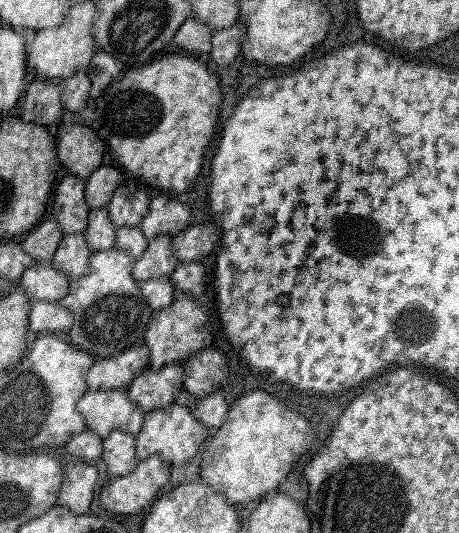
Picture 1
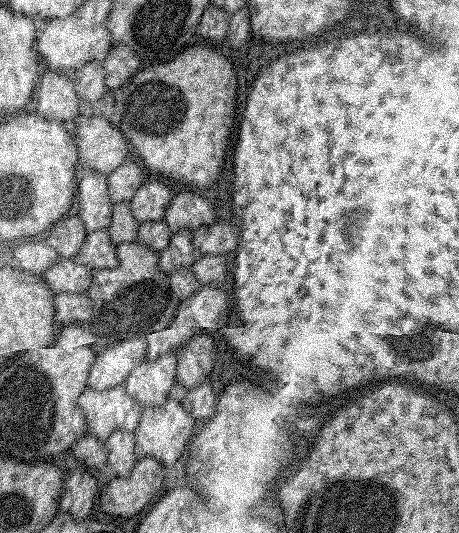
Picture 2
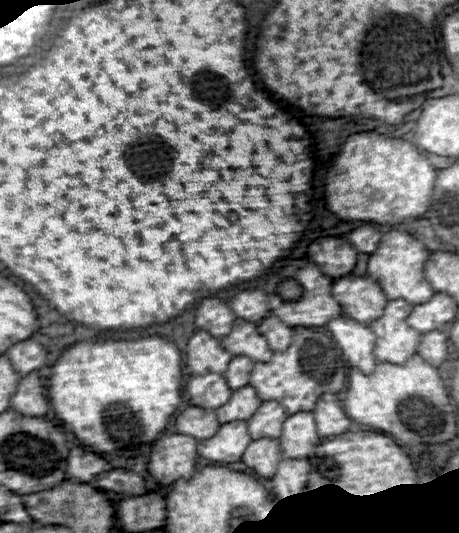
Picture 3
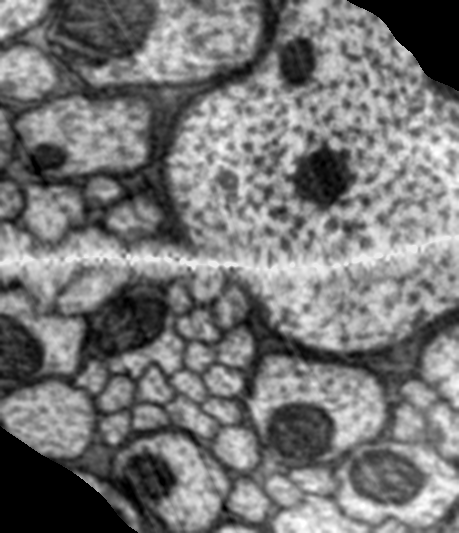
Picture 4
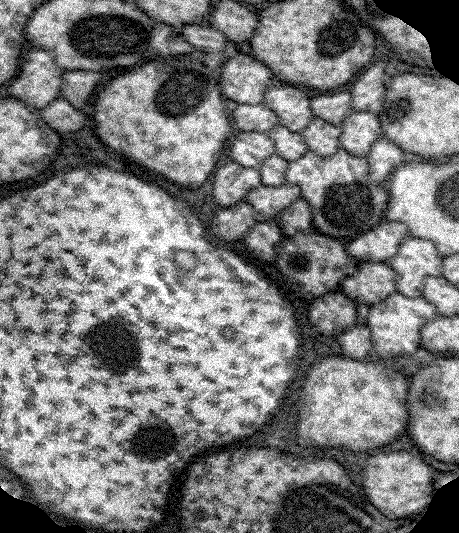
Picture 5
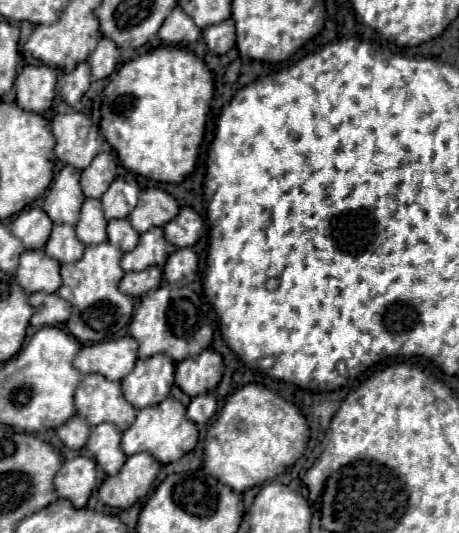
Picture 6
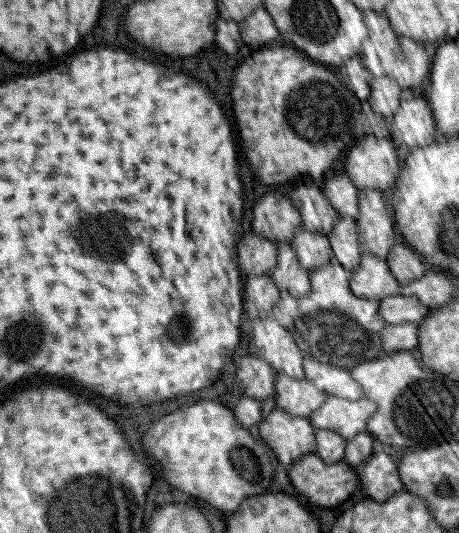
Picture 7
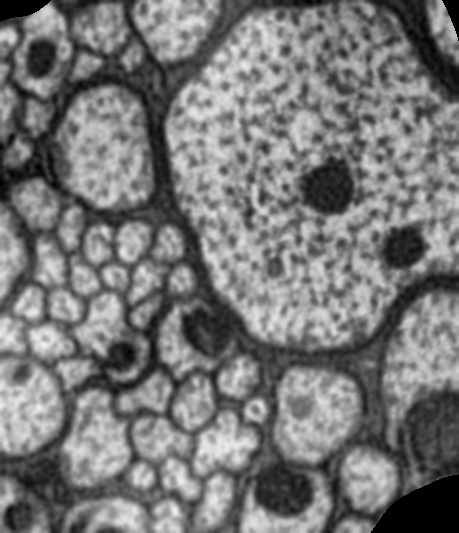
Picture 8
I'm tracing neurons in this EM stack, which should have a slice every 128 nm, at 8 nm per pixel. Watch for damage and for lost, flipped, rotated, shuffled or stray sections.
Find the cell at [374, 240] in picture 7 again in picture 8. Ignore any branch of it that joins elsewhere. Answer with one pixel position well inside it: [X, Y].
[48, 265]

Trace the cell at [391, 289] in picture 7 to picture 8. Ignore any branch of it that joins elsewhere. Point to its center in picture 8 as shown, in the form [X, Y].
[61, 305]

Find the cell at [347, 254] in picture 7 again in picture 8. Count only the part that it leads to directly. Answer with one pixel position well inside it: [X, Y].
[84, 280]

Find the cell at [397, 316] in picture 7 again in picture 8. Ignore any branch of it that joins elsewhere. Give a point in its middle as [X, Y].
[49, 343]

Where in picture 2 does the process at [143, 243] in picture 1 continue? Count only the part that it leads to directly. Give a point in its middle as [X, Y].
[154, 235]

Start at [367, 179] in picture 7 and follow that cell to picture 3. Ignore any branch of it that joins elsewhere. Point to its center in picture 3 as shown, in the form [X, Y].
[175, 458]

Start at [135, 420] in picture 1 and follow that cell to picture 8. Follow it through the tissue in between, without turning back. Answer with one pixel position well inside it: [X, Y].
[156, 438]

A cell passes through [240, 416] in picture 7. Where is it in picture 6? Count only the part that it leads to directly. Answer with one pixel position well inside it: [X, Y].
[200, 409]

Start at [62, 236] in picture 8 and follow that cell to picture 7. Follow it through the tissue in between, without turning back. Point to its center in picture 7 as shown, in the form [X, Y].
[340, 193]

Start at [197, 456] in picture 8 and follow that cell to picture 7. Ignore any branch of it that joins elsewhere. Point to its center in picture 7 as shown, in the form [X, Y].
[291, 437]

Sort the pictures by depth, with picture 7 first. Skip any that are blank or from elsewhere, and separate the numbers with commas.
7, 4, 2, 1, 5, 3, 6, 8

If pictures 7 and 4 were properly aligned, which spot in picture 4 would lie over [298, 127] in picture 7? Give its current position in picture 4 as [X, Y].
[293, 407]

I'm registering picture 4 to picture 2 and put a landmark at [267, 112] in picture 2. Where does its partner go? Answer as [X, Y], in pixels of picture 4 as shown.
[362, 332]

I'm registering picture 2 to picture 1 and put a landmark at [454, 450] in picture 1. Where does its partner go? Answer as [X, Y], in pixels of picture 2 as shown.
[445, 461]

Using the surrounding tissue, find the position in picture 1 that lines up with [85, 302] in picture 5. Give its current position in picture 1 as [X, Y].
[346, 189]

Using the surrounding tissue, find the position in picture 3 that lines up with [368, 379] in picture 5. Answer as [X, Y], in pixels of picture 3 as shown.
[389, 204]

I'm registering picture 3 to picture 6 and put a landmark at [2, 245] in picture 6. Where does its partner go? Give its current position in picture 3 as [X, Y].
[284, 483]

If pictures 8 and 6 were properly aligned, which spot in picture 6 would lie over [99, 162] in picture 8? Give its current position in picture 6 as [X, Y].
[148, 121]

